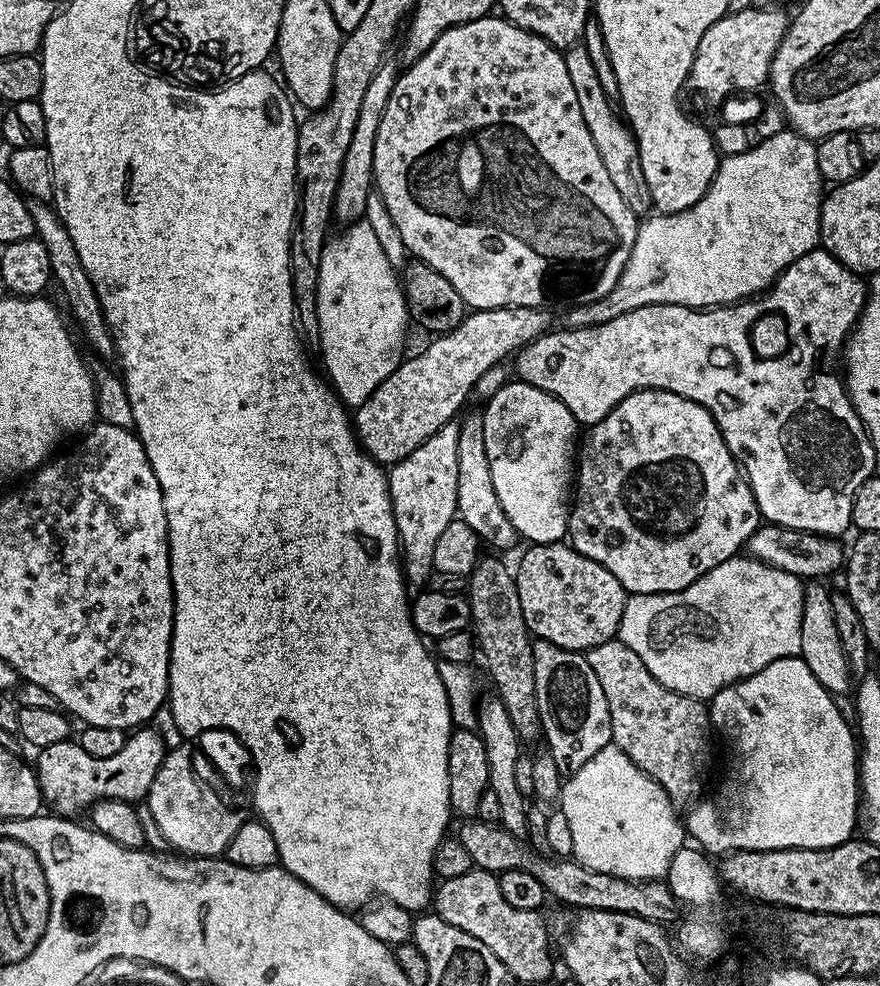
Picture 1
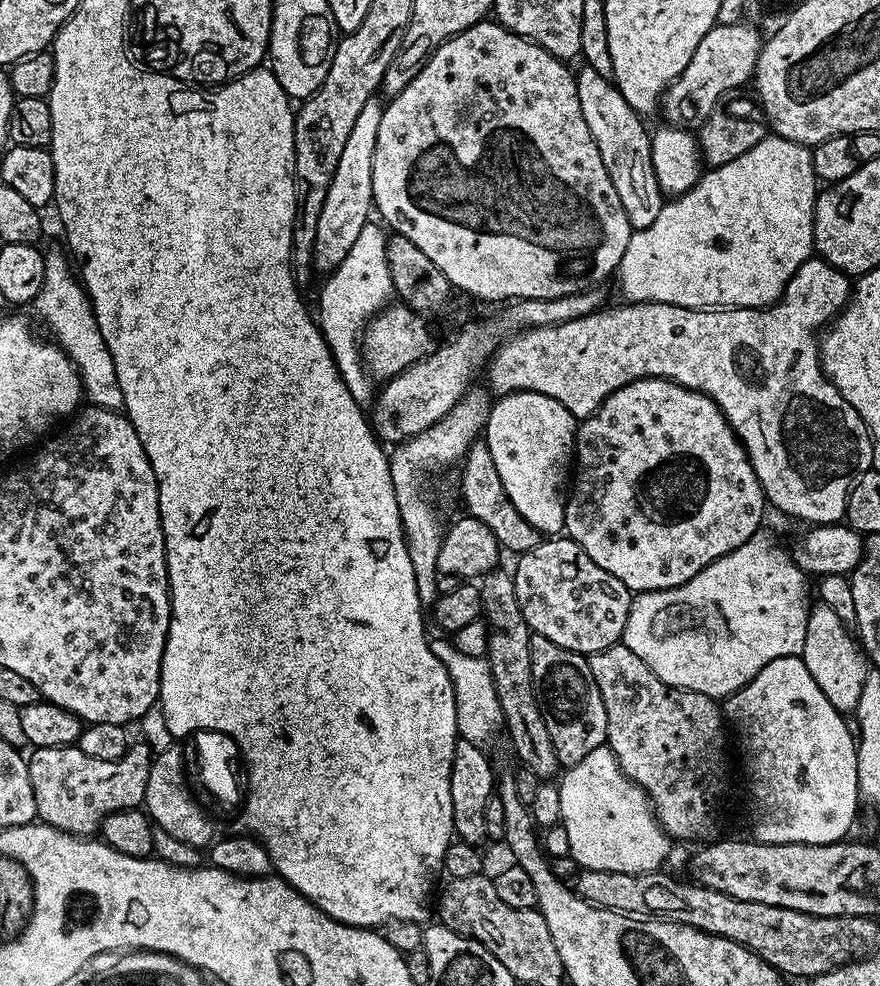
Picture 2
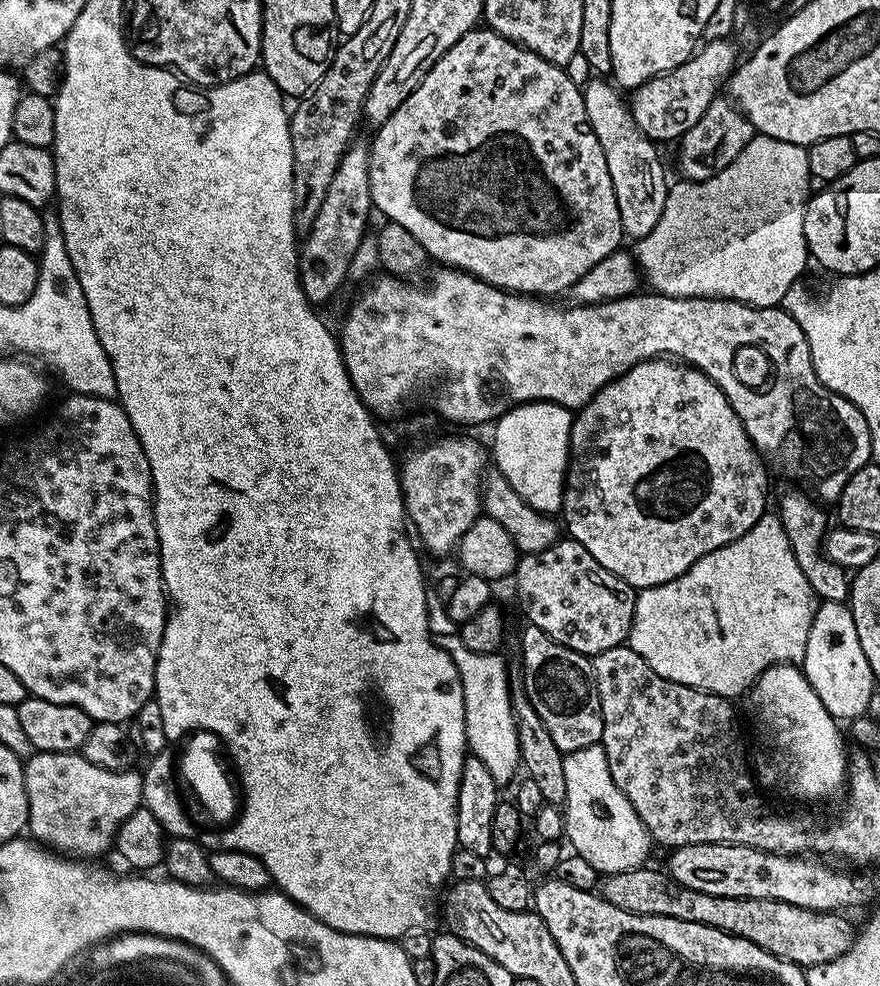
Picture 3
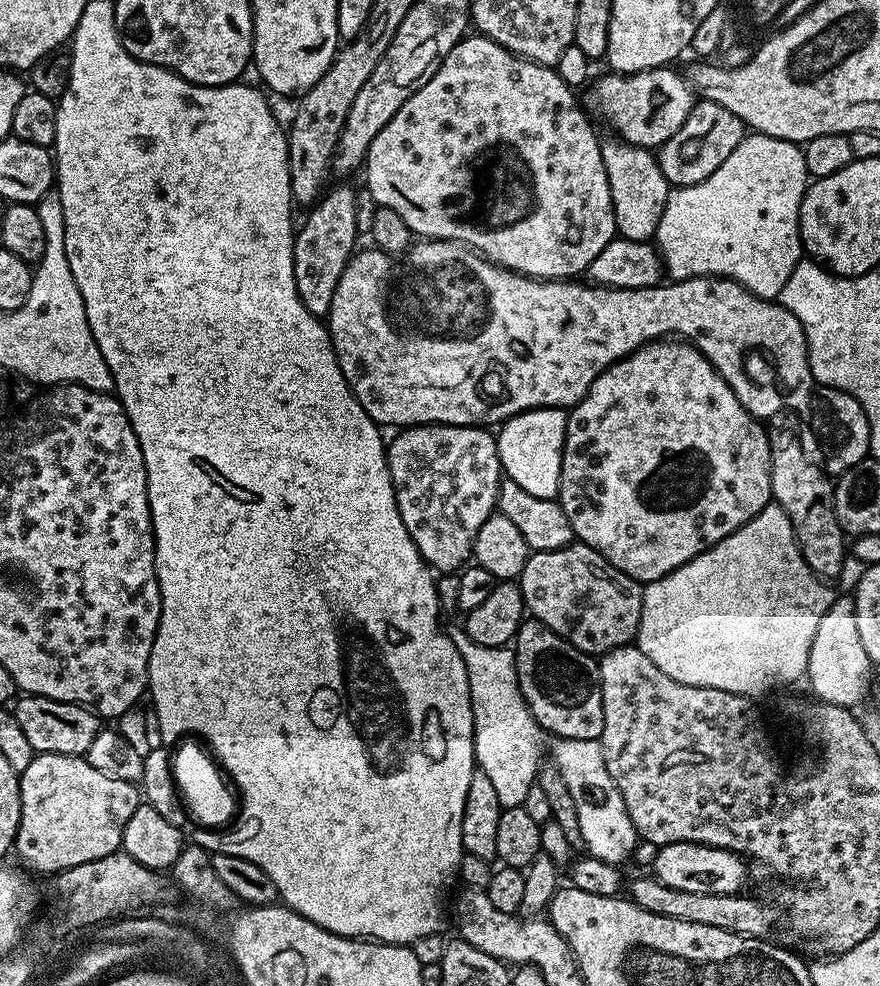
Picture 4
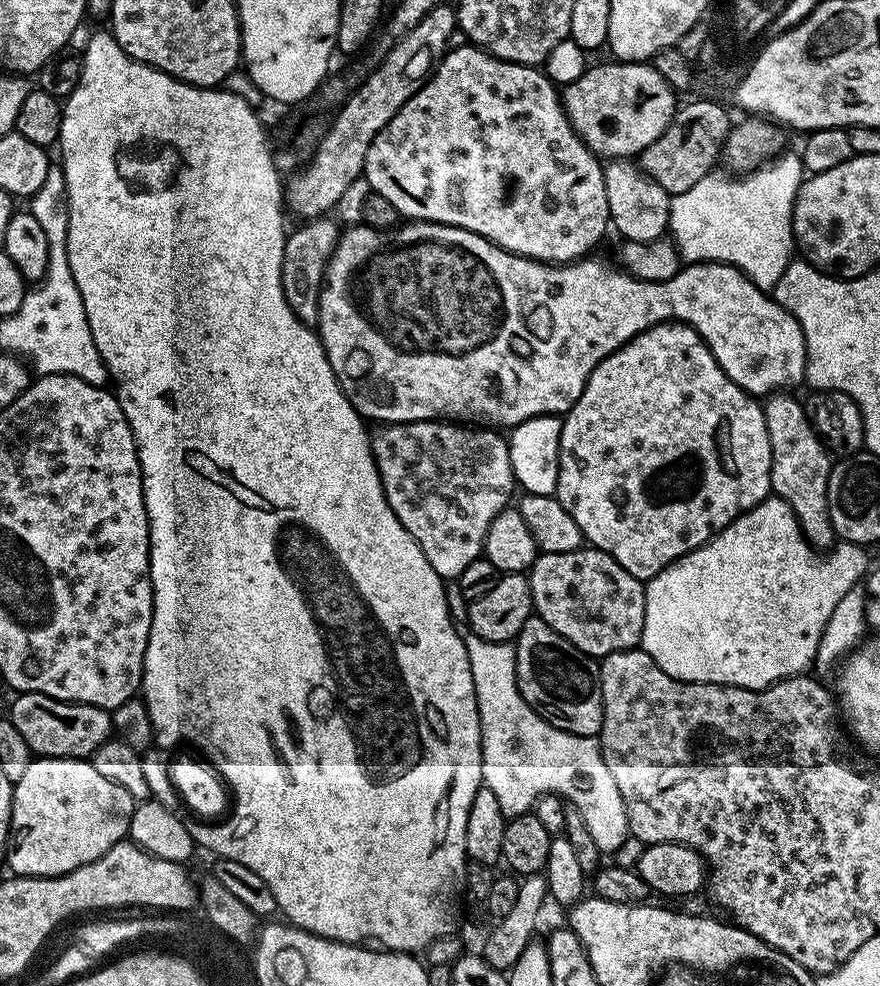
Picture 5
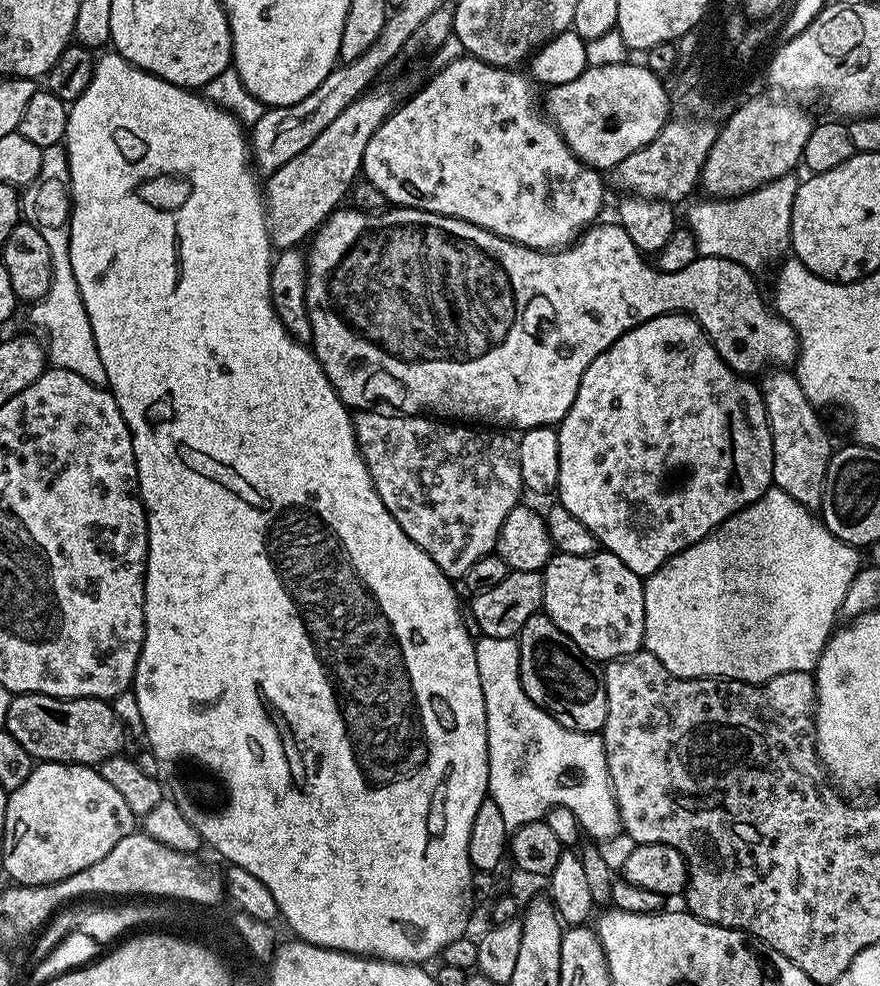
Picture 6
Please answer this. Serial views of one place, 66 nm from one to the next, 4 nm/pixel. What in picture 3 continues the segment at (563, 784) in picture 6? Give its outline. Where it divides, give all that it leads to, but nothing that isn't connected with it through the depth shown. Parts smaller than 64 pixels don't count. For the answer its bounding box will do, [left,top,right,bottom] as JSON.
[439,634,654,874]

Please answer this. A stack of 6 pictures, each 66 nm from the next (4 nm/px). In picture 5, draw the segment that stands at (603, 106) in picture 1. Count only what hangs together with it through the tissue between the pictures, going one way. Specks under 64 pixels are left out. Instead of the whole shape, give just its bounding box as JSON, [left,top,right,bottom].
[603,158,672,242]

